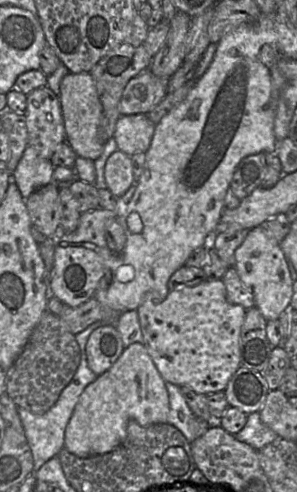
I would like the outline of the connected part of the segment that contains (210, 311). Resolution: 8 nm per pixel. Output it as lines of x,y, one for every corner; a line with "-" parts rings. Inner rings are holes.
222,279
206,280
192,287
169,291
167,297
159,304
154,304
152,302
155,298
159,298
159,295
156,291
148,292
145,295
145,301
137,308
136,311
139,317
140,328
143,336
143,344
146,347
149,356
154,362
163,380
179,387
188,387
197,394
209,395
212,393
224,391
231,376
241,366
240,333
247,310
241,305
232,304
227,300
226,287

